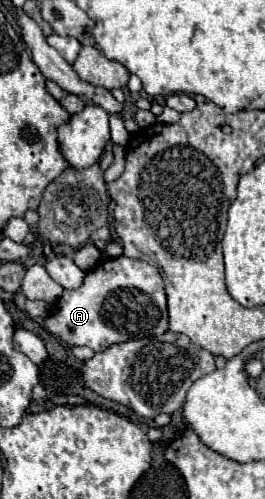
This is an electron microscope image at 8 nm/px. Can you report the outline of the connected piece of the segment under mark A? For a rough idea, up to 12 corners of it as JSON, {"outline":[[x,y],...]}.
{"outline":[[103,260],[45,328],[95,352],[167,332],[159,268]]}

